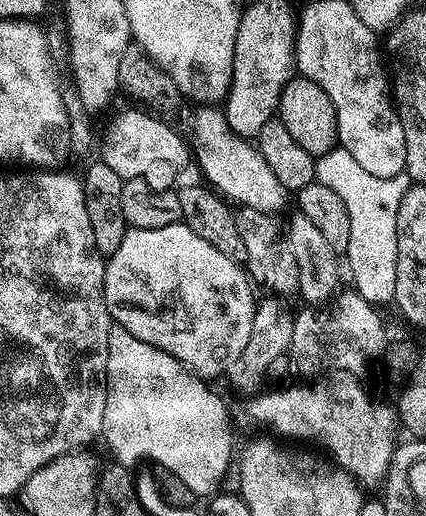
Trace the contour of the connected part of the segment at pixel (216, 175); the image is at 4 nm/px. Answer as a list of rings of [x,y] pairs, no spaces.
[[[212,106],[207,110],[208,116],[202,117],[196,124],[196,140],[192,142],[196,164],[198,162],[206,176],[205,181],[225,199],[237,205],[255,208],[267,214],[281,213],[288,191],[275,179],[274,172],[262,158],[259,149],[249,139],[234,134],[221,109]]]

